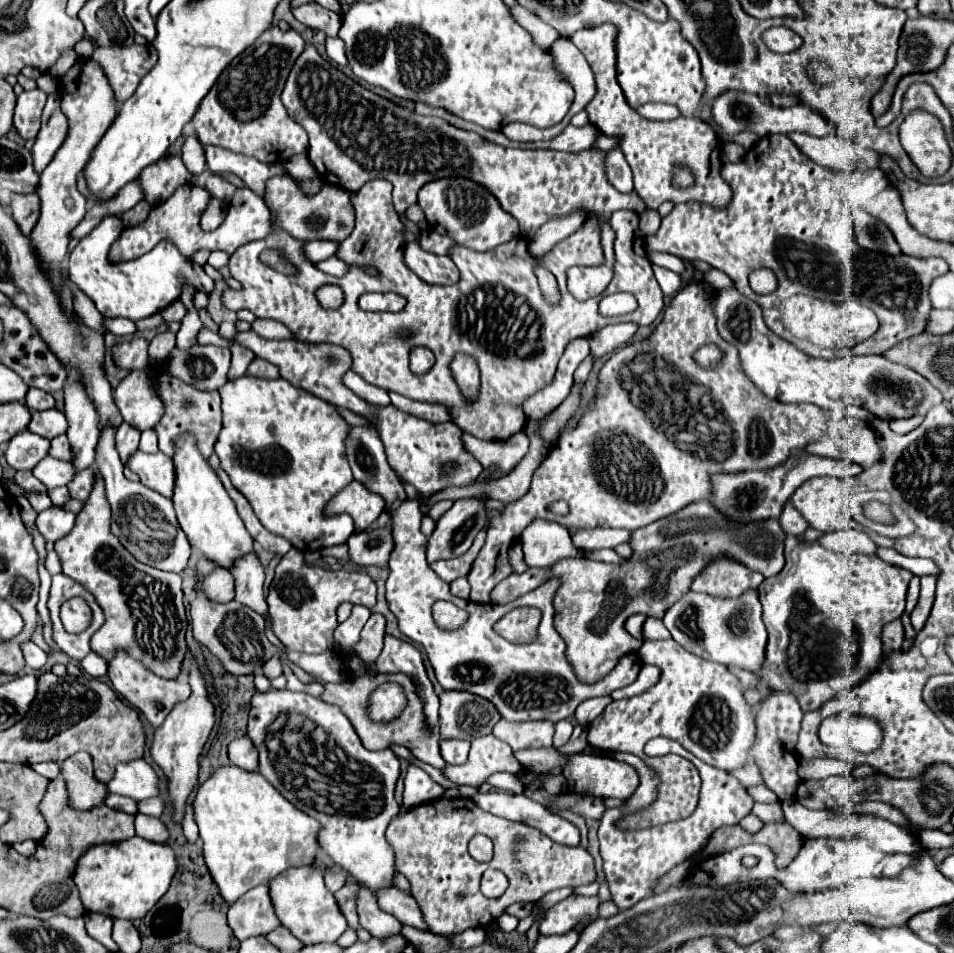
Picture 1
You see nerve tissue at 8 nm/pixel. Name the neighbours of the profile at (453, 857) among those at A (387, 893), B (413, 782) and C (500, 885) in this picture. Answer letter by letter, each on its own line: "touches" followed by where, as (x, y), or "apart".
A: touches (420, 910)
B: touches (425, 802)
C: touches (481, 878)

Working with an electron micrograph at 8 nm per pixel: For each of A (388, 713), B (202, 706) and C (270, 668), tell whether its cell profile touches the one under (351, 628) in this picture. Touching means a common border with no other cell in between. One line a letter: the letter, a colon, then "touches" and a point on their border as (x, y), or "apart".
A: apart
B: apart
C: apart

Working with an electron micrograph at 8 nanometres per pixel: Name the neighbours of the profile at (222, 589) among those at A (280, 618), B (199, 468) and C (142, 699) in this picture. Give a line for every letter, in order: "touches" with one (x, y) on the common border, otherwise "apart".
A: apart
B: touches (223, 567)
C: apart

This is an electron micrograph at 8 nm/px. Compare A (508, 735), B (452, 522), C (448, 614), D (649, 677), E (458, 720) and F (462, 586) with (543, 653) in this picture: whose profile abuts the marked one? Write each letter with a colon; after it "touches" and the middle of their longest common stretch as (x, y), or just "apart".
A: touches (528, 720)
B: touches (425, 551)
C: touches (454, 605)
D: touches (630, 683)
E: touches (478, 696)
F: touches (455, 594)

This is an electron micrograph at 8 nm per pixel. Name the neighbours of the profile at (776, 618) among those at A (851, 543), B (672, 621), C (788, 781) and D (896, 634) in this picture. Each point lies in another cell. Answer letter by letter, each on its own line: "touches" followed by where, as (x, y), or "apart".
A: touches (844, 552)
B: touches (765, 629)
C: touches (782, 691)
D: touches (881, 632)

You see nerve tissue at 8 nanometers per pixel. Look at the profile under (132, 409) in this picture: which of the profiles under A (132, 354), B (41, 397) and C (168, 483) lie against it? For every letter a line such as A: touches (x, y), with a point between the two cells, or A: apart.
A: touches (138, 369)
B: apart
C: apart

